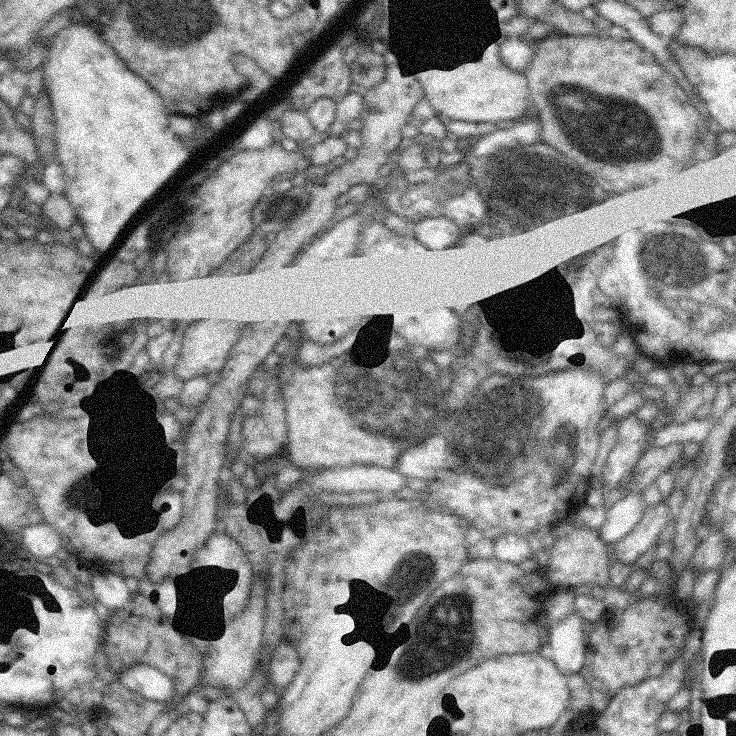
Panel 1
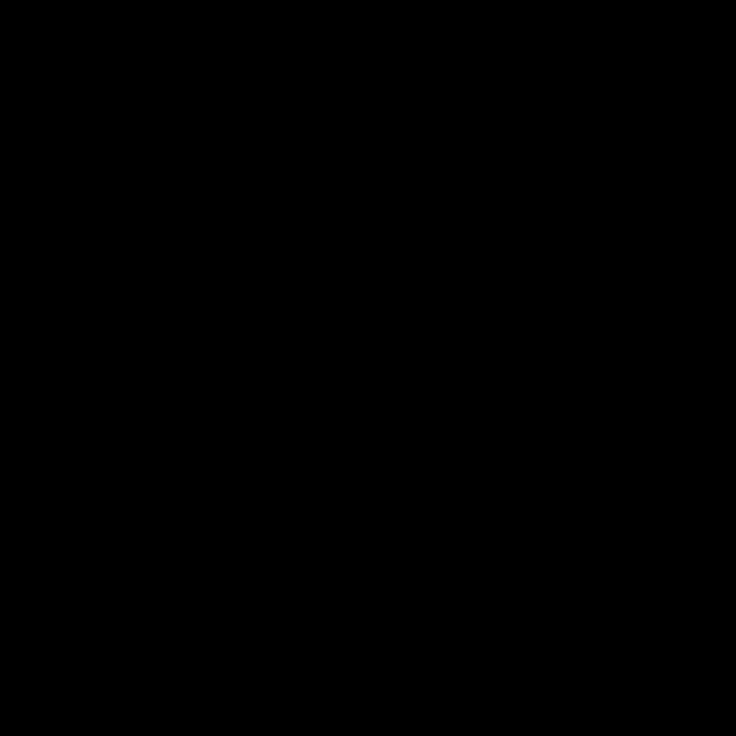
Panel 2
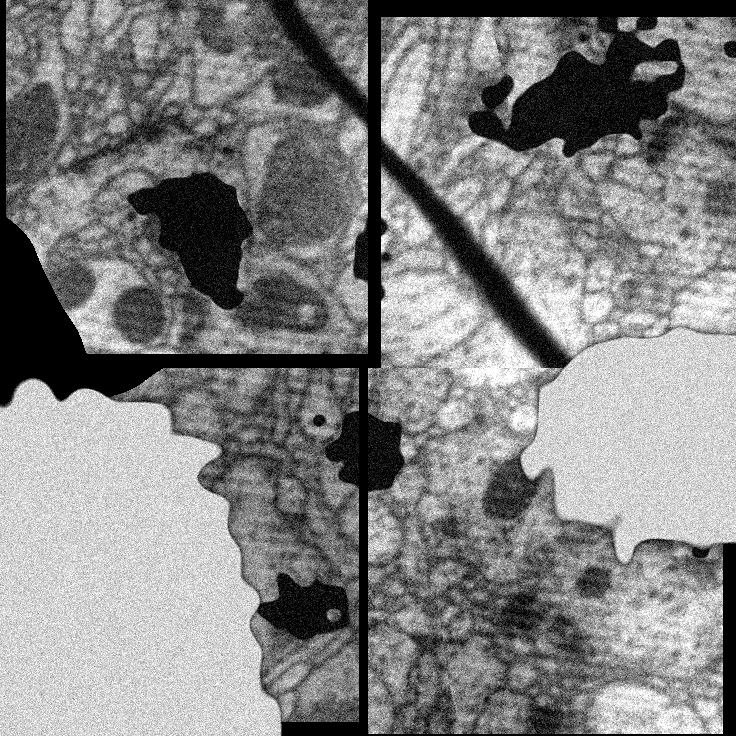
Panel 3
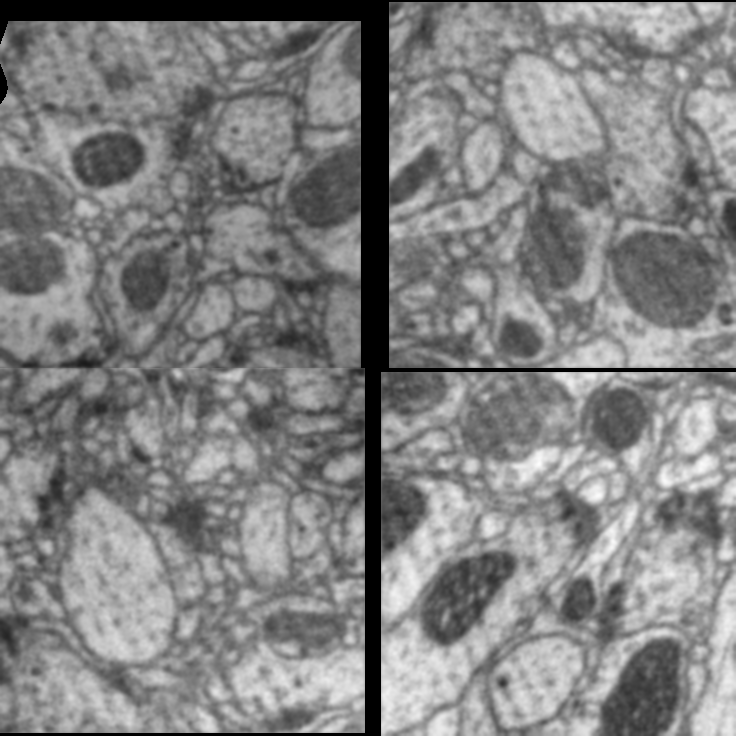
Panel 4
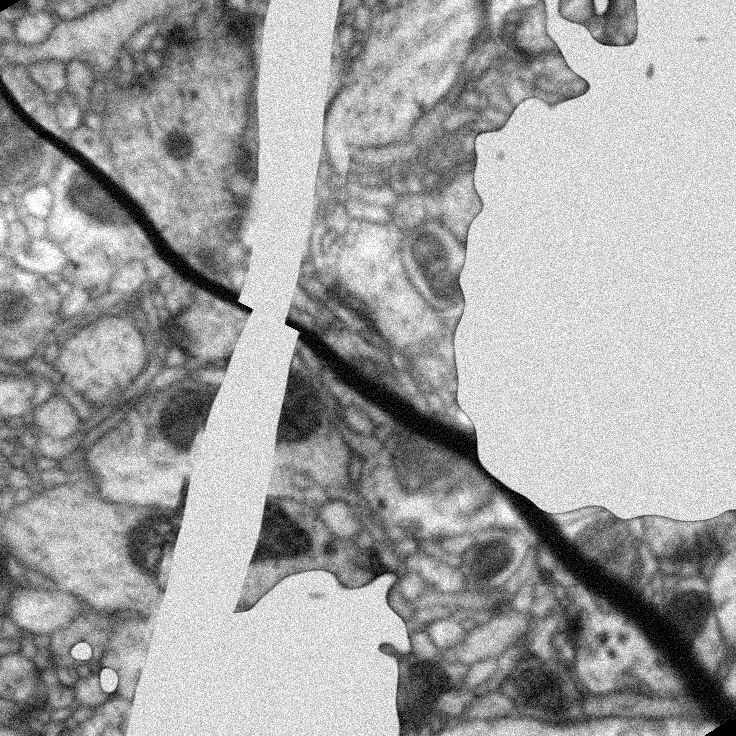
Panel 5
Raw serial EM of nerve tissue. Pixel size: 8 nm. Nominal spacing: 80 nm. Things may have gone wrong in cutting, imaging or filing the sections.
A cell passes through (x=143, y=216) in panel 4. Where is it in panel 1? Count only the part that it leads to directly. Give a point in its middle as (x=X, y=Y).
(x=111, y=589)

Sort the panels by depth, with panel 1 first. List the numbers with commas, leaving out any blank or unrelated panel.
1, 3, 5, 4

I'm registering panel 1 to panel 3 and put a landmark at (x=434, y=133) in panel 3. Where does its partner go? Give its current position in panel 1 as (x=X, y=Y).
(x=333, y=202)

